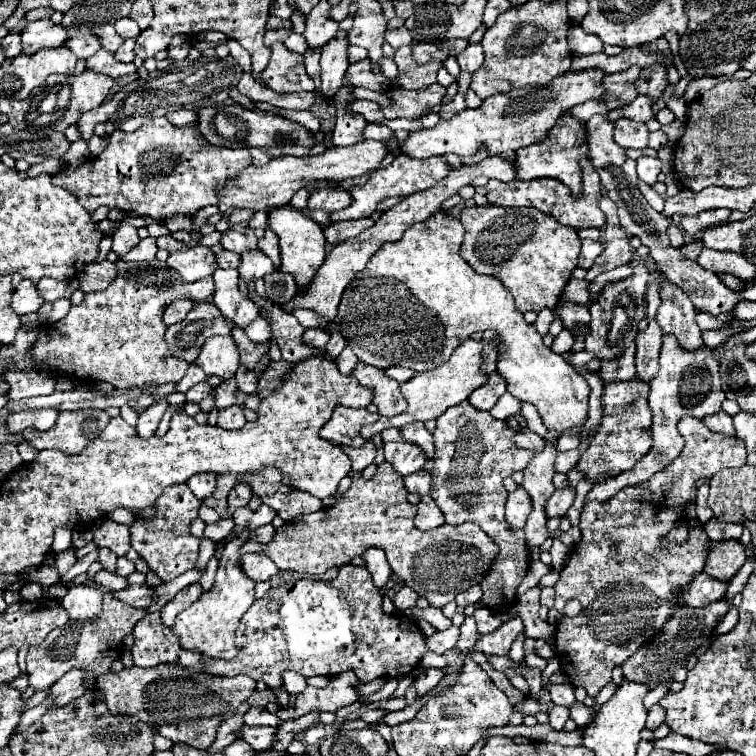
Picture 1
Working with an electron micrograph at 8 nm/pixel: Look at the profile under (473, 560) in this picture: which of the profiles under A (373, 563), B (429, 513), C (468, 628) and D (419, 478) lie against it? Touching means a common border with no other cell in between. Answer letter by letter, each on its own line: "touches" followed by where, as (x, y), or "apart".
A: touches (382, 552)
B: touches (420, 529)
C: apart
D: touches (404, 486)

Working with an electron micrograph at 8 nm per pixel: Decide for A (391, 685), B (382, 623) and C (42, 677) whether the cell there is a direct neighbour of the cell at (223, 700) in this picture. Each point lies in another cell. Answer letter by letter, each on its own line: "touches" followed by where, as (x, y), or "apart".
A: apart
B: touches (197, 670)
C: touches (98, 674)

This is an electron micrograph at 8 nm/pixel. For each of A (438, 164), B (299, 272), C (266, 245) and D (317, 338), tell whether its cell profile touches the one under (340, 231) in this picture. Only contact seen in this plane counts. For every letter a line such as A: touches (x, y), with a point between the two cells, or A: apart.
A: touches (350, 219)
B: touches (324, 233)
C: apart
D: apart

